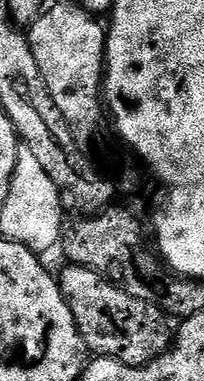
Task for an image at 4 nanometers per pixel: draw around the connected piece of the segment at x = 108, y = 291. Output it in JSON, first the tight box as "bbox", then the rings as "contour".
{"bbox":[58,263,174,365],"contour":[[[68,263],[65,266],[58,273],[60,290],[89,354],[113,357],[127,365],[145,365],[171,349],[174,329],[168,326],[169,318],[155,300],[138,299],[120,288],[119,284],[81,265]]]}

